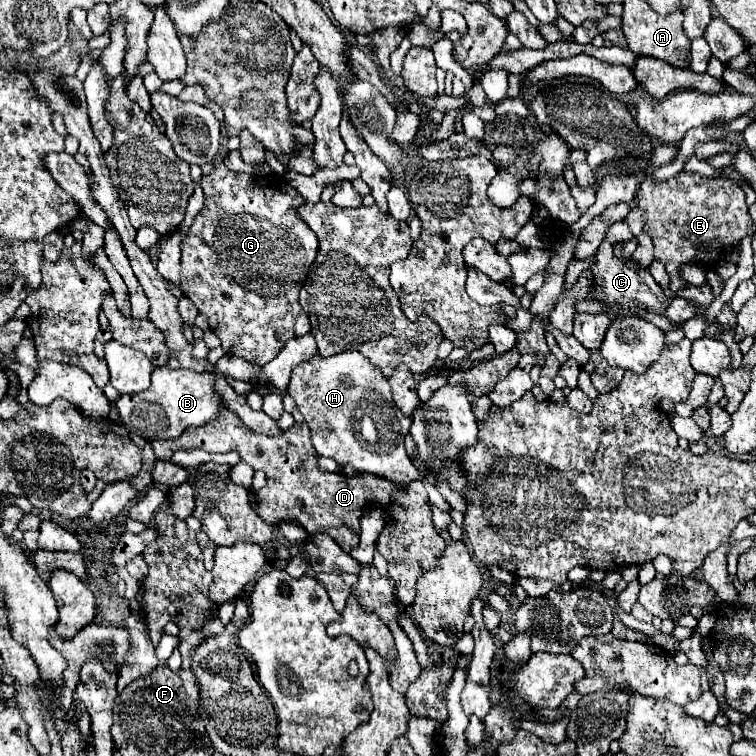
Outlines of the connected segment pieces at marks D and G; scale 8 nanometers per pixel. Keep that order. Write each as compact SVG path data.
M223 408L217 420L201 428L187 428L177 440L155 440L153 448L159 460L171 460L175 450L237 450L247 464L255 470L263 470L267 476L267 484L255 492L257 514L267 524L275 526L283 520L297 520L309 534L329 532L346 553L359 544L359 520L367 512L369 504L379 504L379 508L393 518L393 522L383 528L377 544L377 550L387 560L417 560L421 568L433 568L433 564L437 564L437 556L441 556L441 548L447 544L433 526L431 508L427 506L427 490L421 482L399 486L373 474L345 476L323 472L317 466L317 454L313 452L309 426L305 422L295 422L281 436L263 436L251 432L245 424L241 424L235 412Z
M217 164L209 176L203 176L201 186L205 192L205 206L195 216L189 236L181 244L179 288L197 310L207 316L211 330L217 334L227 354L265 366L283 350L287 340L311 332L309 316L299 306L299 288L305 284L305 276L315 262L319 242L299 216L305 198L289 184L287 192L283 192L267 176L231 172L225 164Z

